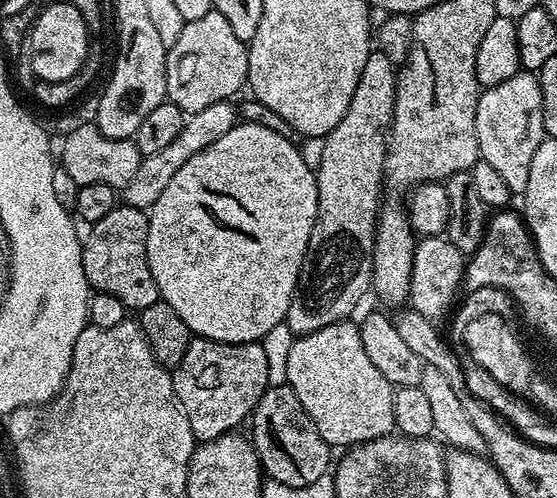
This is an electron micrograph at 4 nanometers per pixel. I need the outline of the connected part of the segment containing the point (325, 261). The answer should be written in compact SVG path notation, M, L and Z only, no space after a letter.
M374 50L372 53L368 55L366 58L366 66L362 66L362 74L358 78L358 86L354 86L354 98L350 98L350 106L346 106L346 114L342 114L342 122L338 122L338 126L334 126L334 130L330 130L330 134L328 136L323 137L322 144L324 144L324 149L320 152L320 165L317 163L315 165L314 171L316 174L316 185L318 186L318 214L316 215L316 221L314 222L314 230L310 234L310 242L308 243L308 249L306 250L306 254L304 255L304 265L300 267L300 277L298 278L298 282L296 283L296 293L292 295L292 301L290 302L290 306L288 307L288 314L286 317L286 328L289 328L292 331L292 334L296 336L305 336L306 334L310 334L314 330L322 330L322 326L330 326L331 324L339 324L341 322L347 321L349 319L348 316L352 311L356 308L356 303L359 302L360 299L363 298L364 295L369 295L371 286L372 286L372 251L374 250L374 242L376 241L376 221L378 219L378 213L382 207L382 199L380 200L380 184L385 183L384 178L384 155L388 152L388 130L392 126L392 119L394 118L394 102L396 101L396 77L398 75L397 65L394 63L385 52Z

